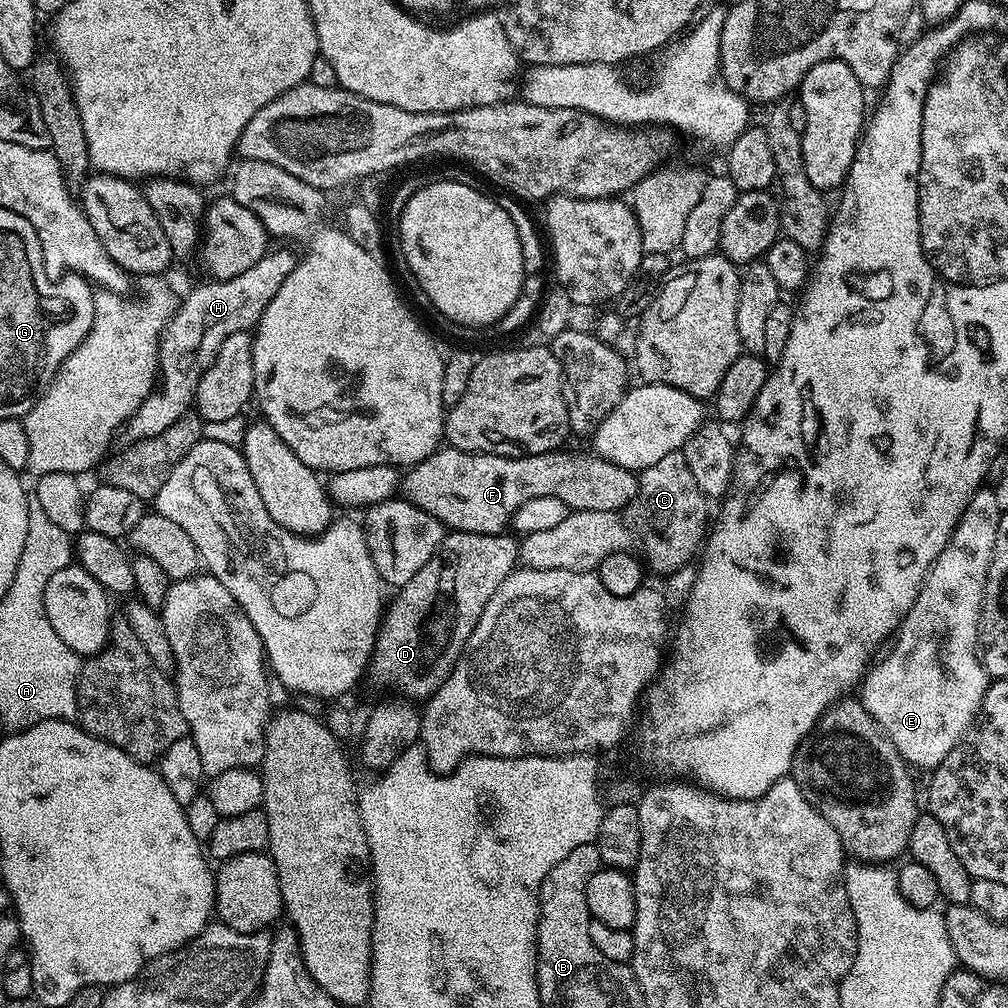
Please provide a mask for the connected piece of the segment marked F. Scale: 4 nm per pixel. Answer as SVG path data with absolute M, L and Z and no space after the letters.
M441 446L431 452L425 460L411 465L402 476L402 496L414 506L426 510L438 518L445 529L458 532L473 532L479 536L499 536L512 523L512 516L524 502L530 502L535 496L556 494L558 486L569 479L580 479L580 484L588 480L588 488L596 488L596 510L619 513L628 507L636 497L640 485L637 473L623 468L609 460L601 460L595 454L589 456L571 456L568 450L547 452L541 456L515 454L516 456L496 456L487 452L463 452L451 446Z

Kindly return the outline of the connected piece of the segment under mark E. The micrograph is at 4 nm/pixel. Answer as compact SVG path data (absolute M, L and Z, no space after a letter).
M982 486L970 498L946 550L930 566L920 587L918 598L895 633L896 645L884 661L873 663L862 680L858 696L864 708L878 722L889 742L909 765L936 768L950 754L953 746L972 727L980 703L986 694L990 677L978 651L982 640L982 605L988 581L990 562L996 545L998 522L1002 510L998 506L995 487Z

